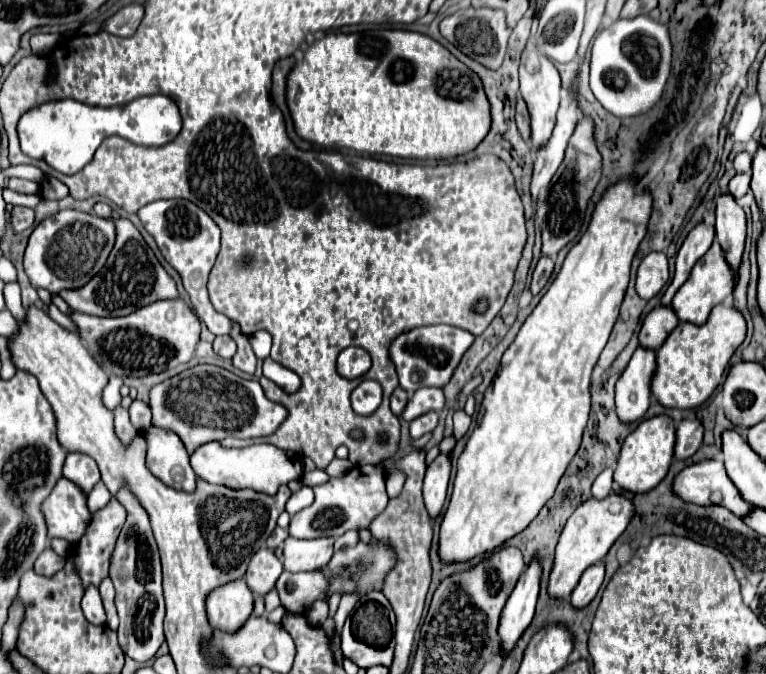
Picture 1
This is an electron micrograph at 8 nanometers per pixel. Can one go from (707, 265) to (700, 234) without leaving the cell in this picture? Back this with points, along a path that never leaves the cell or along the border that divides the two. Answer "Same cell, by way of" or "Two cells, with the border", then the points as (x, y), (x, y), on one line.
Two cells, with the border (671, 305), (674, 294), (690, 277), (694, 264), (710, 249), (716, 238)

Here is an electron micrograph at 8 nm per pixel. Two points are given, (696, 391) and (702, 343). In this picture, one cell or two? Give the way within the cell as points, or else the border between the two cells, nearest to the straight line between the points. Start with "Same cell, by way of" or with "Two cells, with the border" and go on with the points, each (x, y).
Same cell, by way of (695, 395), (701, 397)

